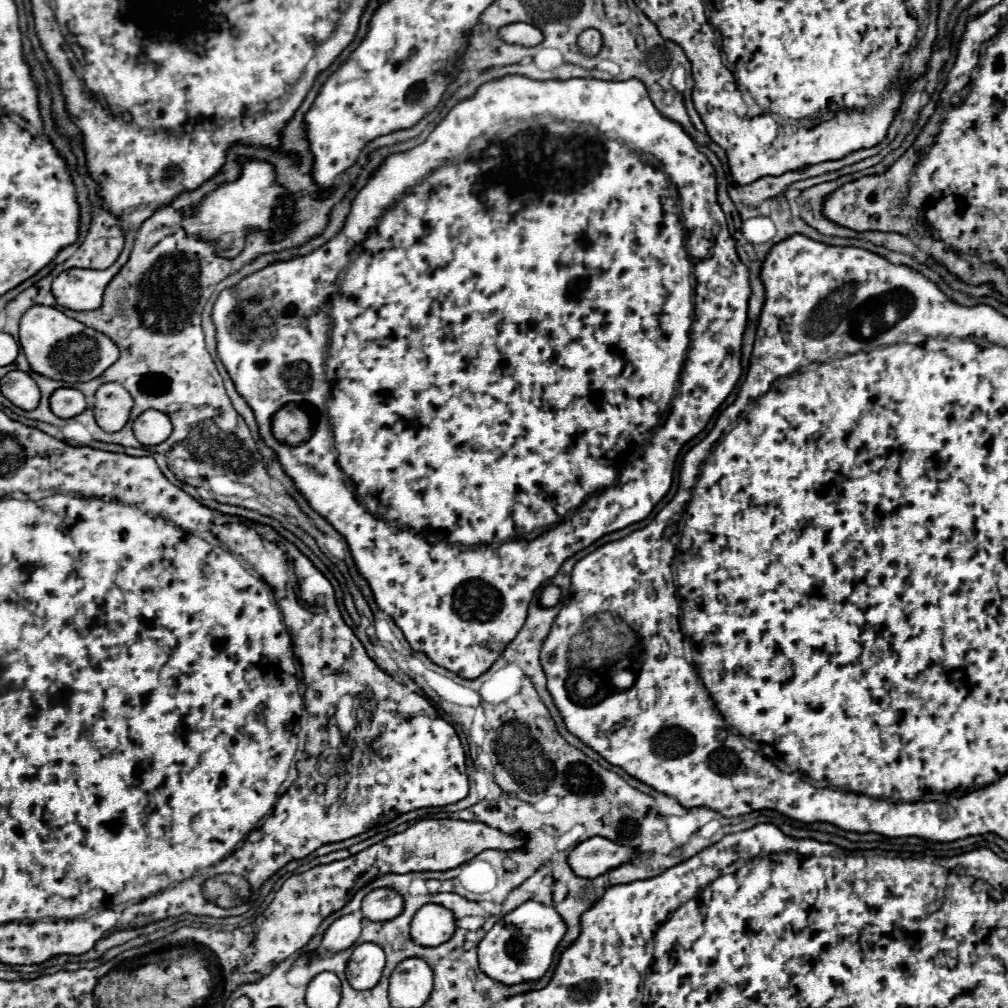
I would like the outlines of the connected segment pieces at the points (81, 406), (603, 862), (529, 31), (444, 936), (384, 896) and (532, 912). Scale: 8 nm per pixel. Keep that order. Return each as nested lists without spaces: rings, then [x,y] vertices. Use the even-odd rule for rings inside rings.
[[[58,388],[50,396],[50,408],[58,418],[74,418],[86,410],[84,394],[76,388]]]
[[[594,836],[580,842],[568,856],[568,866],[580,878],[596,878],[610,868],[616,868],[636,854],[632,848],[610,842],[608,838]]]
[[[514,22],[514,24],[506,24],[500,28],[500,40],[504,40],[506,44],[518,44],[518,46],[538,46],[544,40],[544,34],[538,26],[534,24],[526,24],[526,22]]]
[[[424,904],[412,918],[410,936],[418,946],[440,946],[454,934],[454,916],[438,904]]]
[[[378,888],[378,890],[372,890],[362,900],[360,910],[364,918],[372,922],[392,920],[394,916],[398,916],[398,912],[402,912],[402,898],[390,888]]]
[[[524,902],[514,912],[506,914],[478,944],[480,970],[492,980],[504,984],[518,984],[526,980],[538,980],[550,968],[554,950],[566,932],[566,924],[558,912],[538,902]]]

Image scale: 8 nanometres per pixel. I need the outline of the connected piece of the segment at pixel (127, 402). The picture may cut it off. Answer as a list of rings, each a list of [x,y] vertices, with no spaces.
[[[108,382],[96,390],[94,418],[104,432],[118,432],[130,418],[132,398],[124,386]]]

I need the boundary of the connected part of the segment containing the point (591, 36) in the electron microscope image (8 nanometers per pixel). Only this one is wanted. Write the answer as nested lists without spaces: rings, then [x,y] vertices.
[[[596,28],[584,30],[584,36],[578,36],[578,48],[582,50],[582,46],[586,56],[596,56],[602,50],[602,34]]]

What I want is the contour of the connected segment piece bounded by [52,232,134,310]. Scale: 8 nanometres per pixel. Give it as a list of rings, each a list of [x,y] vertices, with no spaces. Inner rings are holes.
[[[124,232],[126,248],[122,250],[116,264],[106,270],[86,270],[86,268],[70,268],[60,272],[52,282],[52,294],[56,302],[70,310],[98,310],[102,306],[102,296],[110,280],[120,272],[120,268],[128,262],[132,234]]]

